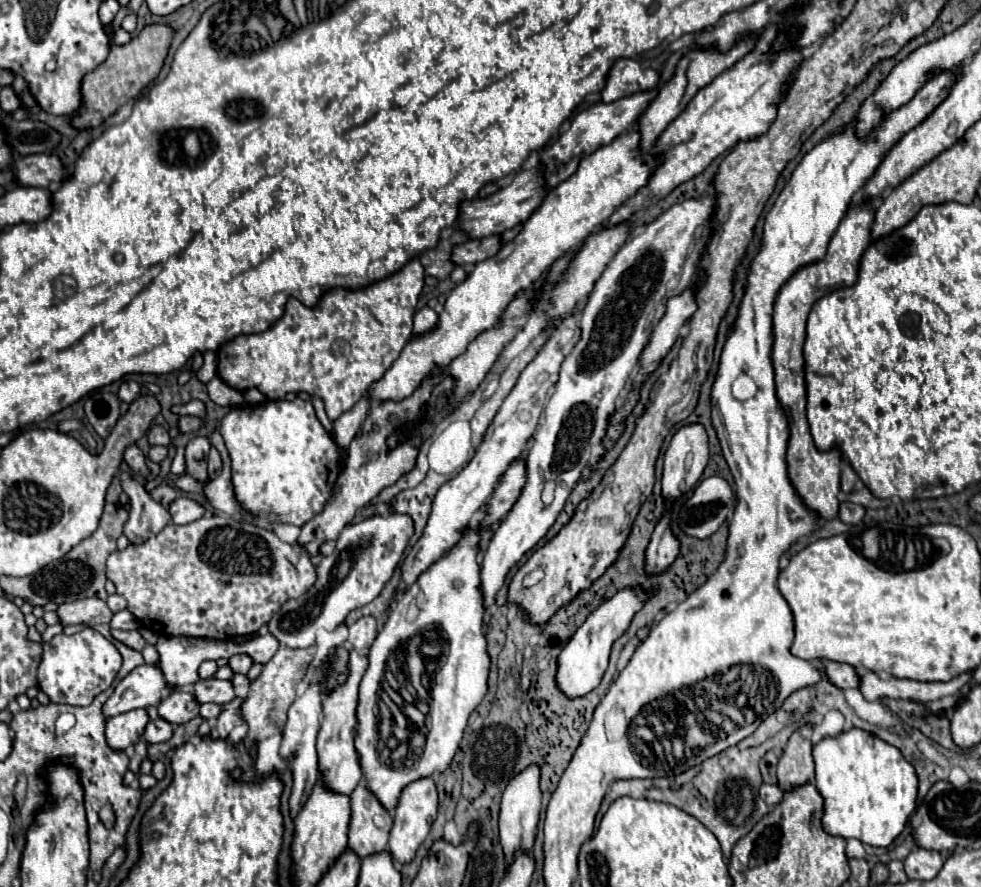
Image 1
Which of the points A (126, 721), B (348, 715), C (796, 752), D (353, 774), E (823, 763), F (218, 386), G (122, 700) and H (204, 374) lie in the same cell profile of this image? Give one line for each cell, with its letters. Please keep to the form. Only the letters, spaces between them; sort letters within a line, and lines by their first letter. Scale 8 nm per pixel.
A
B D
C
E
F
G
H

